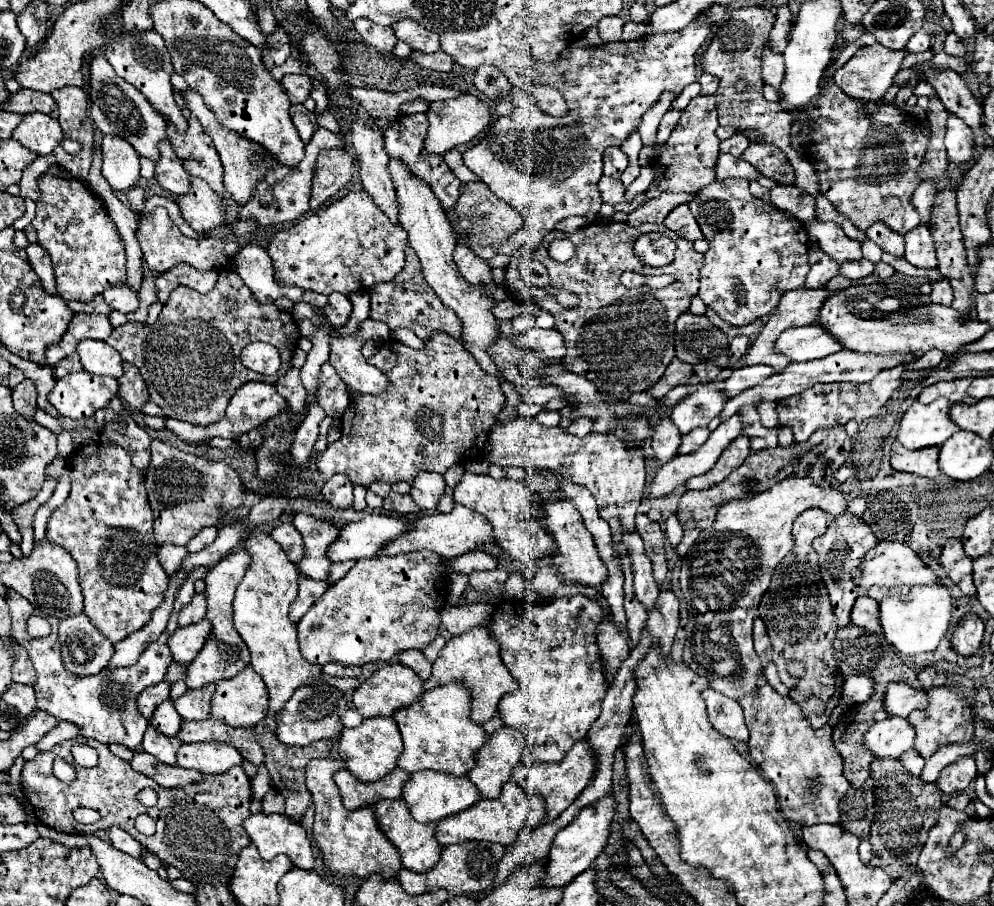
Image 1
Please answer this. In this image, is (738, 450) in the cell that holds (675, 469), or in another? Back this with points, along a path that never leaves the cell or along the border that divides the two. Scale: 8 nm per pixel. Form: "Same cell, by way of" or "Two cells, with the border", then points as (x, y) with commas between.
Two cells, with the border (684, 488), (685, 483), (689, 479), (707, 474), (710, 468), (716, 464), (722, 452), (730, 445), (730, 442), (744, 434)

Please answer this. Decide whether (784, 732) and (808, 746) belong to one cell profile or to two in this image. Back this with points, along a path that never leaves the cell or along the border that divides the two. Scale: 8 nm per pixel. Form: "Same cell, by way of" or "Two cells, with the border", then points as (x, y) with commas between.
Same cell, by way of (788, 740)

